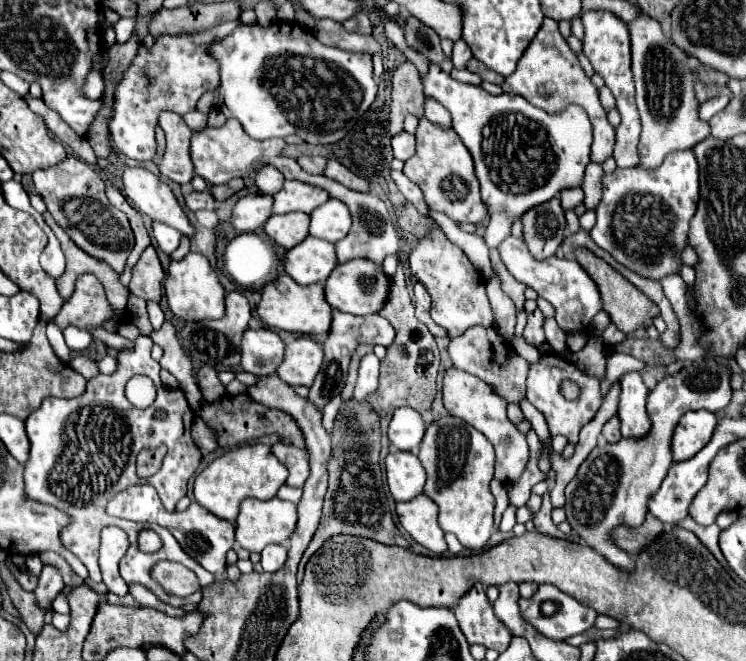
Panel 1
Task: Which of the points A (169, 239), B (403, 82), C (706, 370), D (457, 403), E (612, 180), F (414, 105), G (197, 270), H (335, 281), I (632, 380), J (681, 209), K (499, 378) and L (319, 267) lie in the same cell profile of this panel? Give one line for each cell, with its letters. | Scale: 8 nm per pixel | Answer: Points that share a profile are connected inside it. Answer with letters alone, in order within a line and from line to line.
A
B F
C
D
E J
G
H
I
K
L

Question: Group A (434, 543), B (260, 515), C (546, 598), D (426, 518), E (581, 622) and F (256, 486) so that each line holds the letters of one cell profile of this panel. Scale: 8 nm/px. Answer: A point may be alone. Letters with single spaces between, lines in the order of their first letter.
A D
B
C E
F

